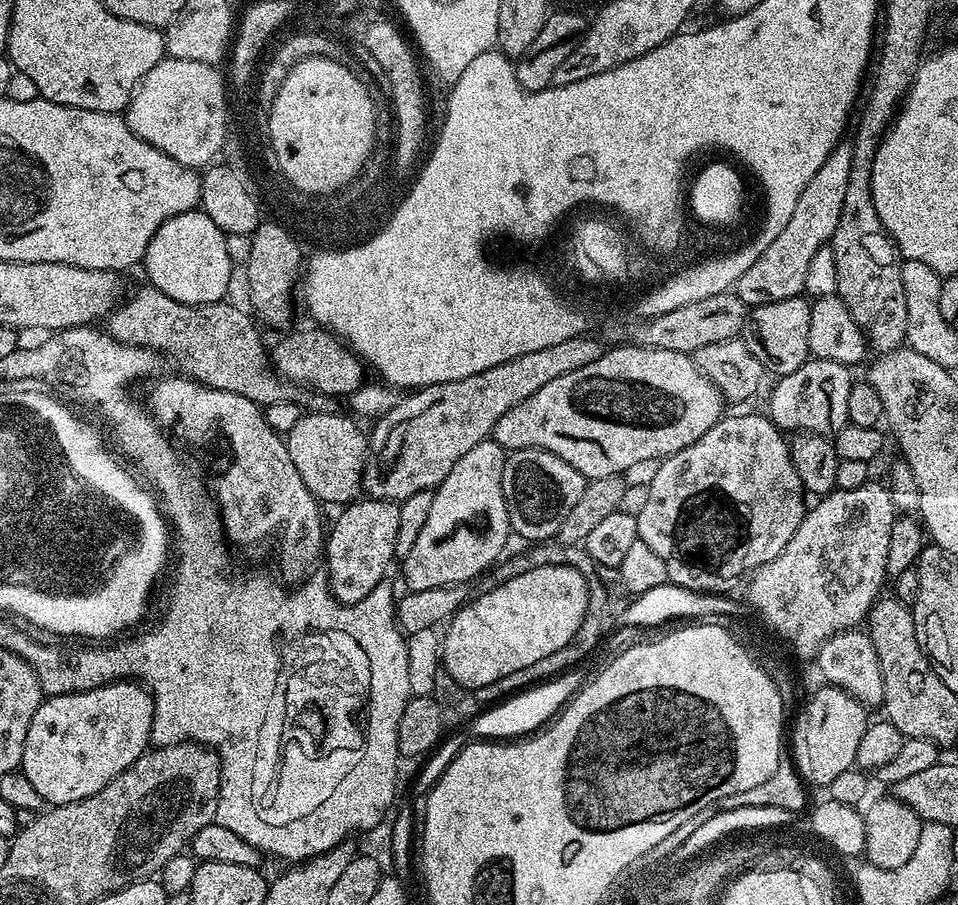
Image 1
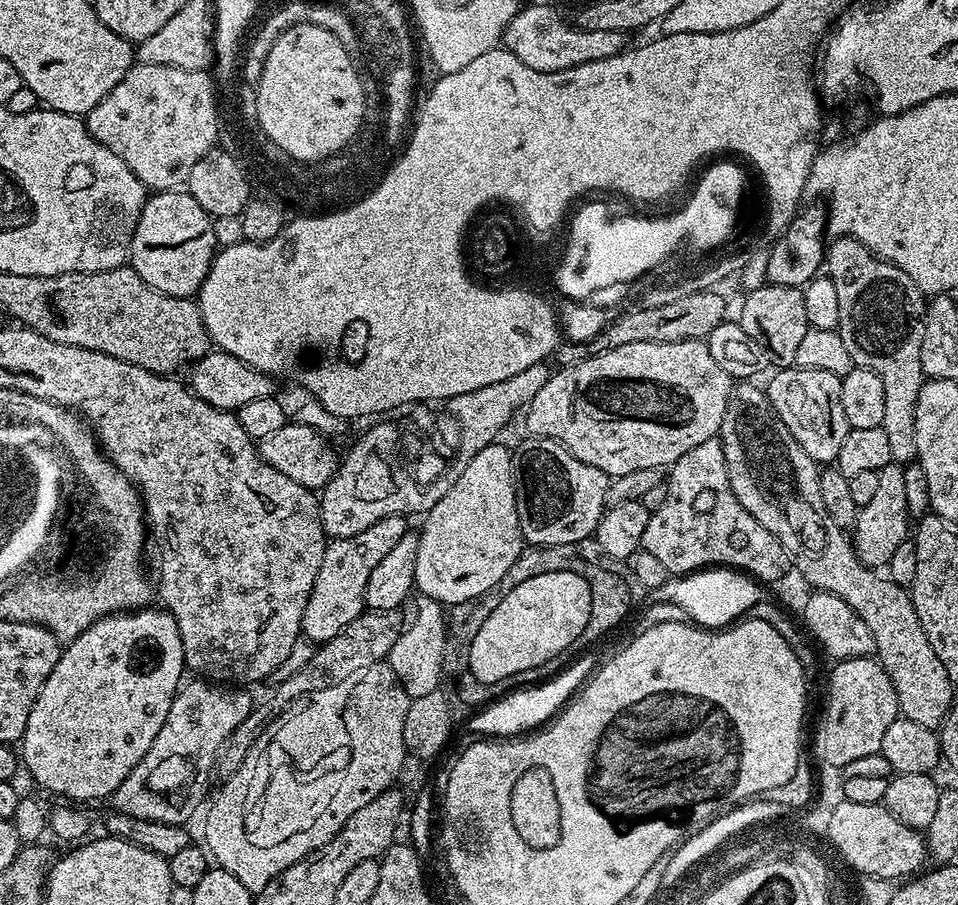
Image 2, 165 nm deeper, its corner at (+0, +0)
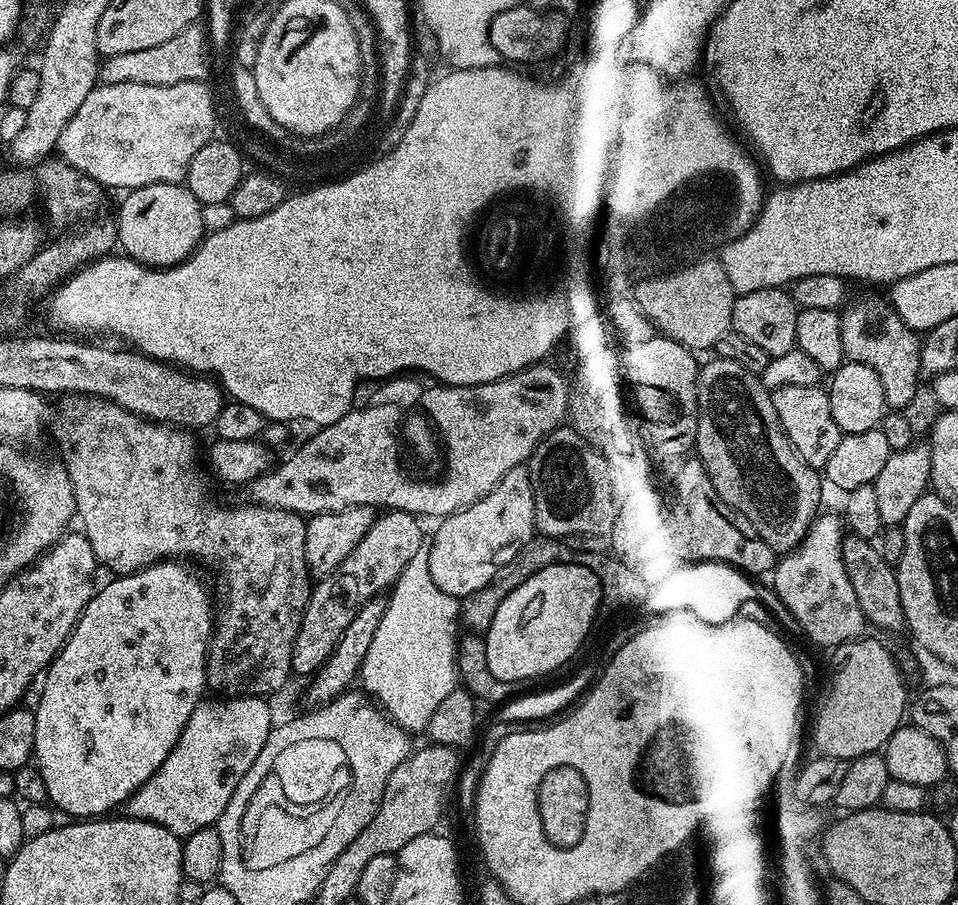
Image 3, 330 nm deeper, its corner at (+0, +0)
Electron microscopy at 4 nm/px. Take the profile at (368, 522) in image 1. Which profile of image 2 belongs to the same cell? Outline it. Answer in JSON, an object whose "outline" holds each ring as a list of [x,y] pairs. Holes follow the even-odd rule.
{"outline":[[[391,516],[374,522],[362,534],[350,538],[332,540],[322,554],[322,566],[318,566],[318,578],[314,578],[314,590],[310,590],[310,602],[306,602],[306,614],[302,614],[301,633],[316,640],[317,645],[325,644],[335,635],[342,634],[350,622],[366,611],[364,595],[370,582],[370,574],[382,557],[396,545],[398,538],[410,530],[405,517]]]}

